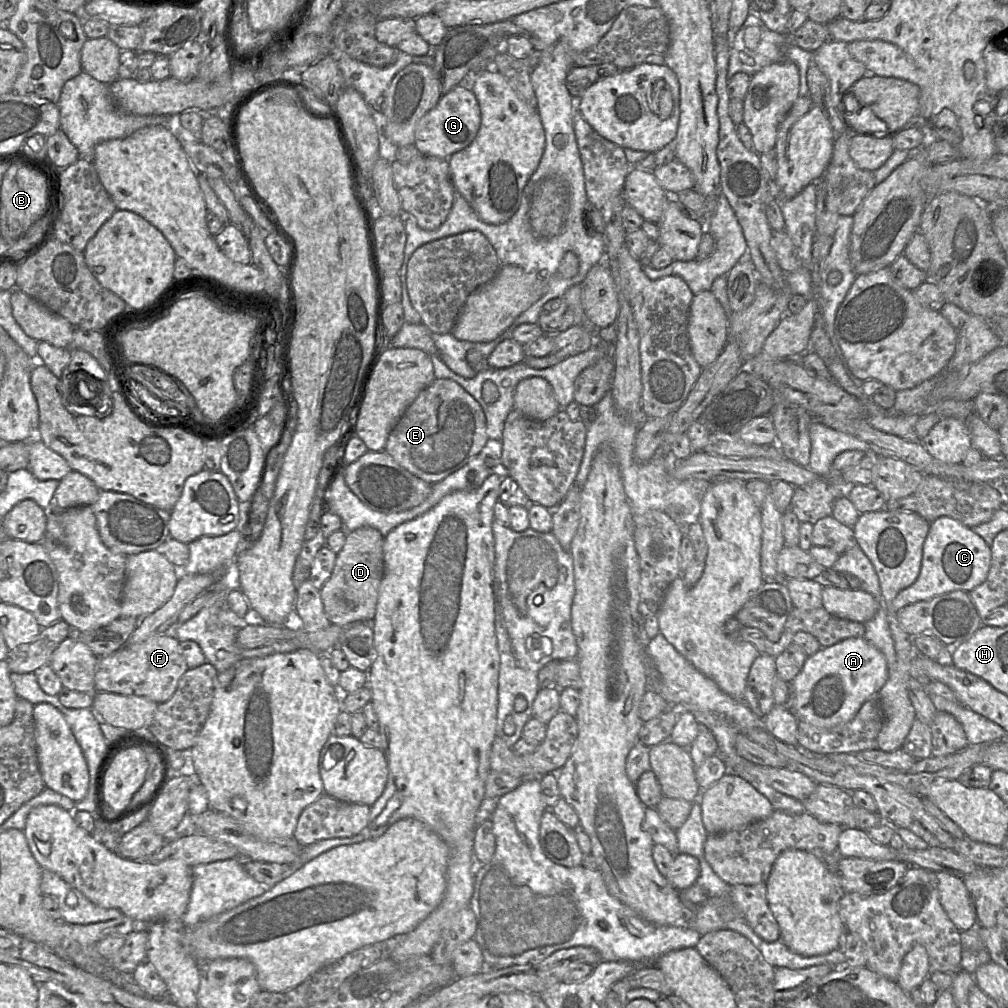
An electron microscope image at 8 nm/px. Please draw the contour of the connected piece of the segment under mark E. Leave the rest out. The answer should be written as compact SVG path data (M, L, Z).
M437 379L424 388L390 432L384 451L407 471L435 484L467 464L488 441L480 404L451 379Z

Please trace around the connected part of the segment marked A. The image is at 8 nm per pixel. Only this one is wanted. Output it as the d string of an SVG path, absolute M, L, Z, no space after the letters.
M848 638L835 645L821 648L808 656L801 671L792 680L793 706L790 711L798 721L805 721L817 727L835 728L854 718L865 701L876 696L888 679L888 665L884 654L862 638Z

